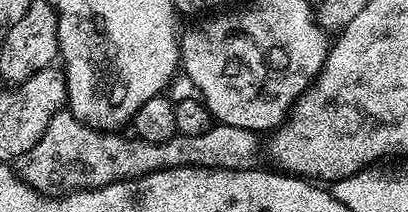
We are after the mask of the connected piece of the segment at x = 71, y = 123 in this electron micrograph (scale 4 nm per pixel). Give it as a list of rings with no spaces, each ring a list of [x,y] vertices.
[[[63,109],[56,113],[50,121],[48,121],[48,129],[44,129],[44,137],[40,137],[40,141],[36,141],[36,145],[32,145],[32,149],[28,149],[28,153],[24,153],[21,157],[16,160],[16,174],[23,183],[26,183],[33,191],[39,193],[47,193],[46,191],[58,191],[61,192],[65,189],[67,192],[73,193],[75,191],[88,191],[95,187],[106,187],[109,183],[119,183],[125,179],[139,179],[145,175],[151,175],[152,173],[160,173],[161,171],[167,171],[168,169],[176,169],[177,167],[207,167],[213,171],[241,171],[249,168],[250,163],[254,159],[254,154],[259,154],[260,143],[257,143],[255,132],[249,131],[248,129],[240,129],[239,127],[233,127],[227,123],[215,122],[208,129],[208,133],[200,133],[200,137],[184,137],[183,135],[177,134],[174,138],[164,141],[163,143],[153,143],[152,141],[144,141],[137,137],[129,137],[125,139],[122,133],[107,133],[104,131],[94,131],[90,127],[85,127],[77,117],[74,116],[69,109]]]

